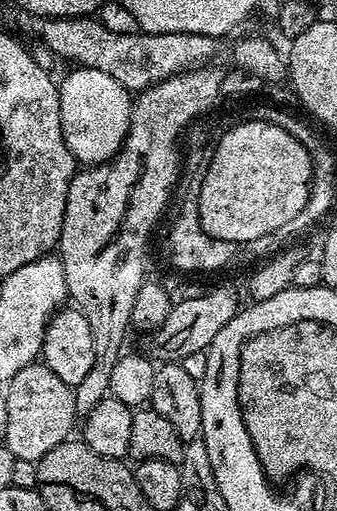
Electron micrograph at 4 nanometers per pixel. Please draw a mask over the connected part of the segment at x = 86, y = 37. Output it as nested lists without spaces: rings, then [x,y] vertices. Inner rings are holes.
[[[30,17],[29,30],[50,50],[78,67],[98,69],[113,76],[130,92],[140,92],[184,70],[198,70],[214,60],[215,39],[202,34],[147,34],[109,30],[96,17]]]

